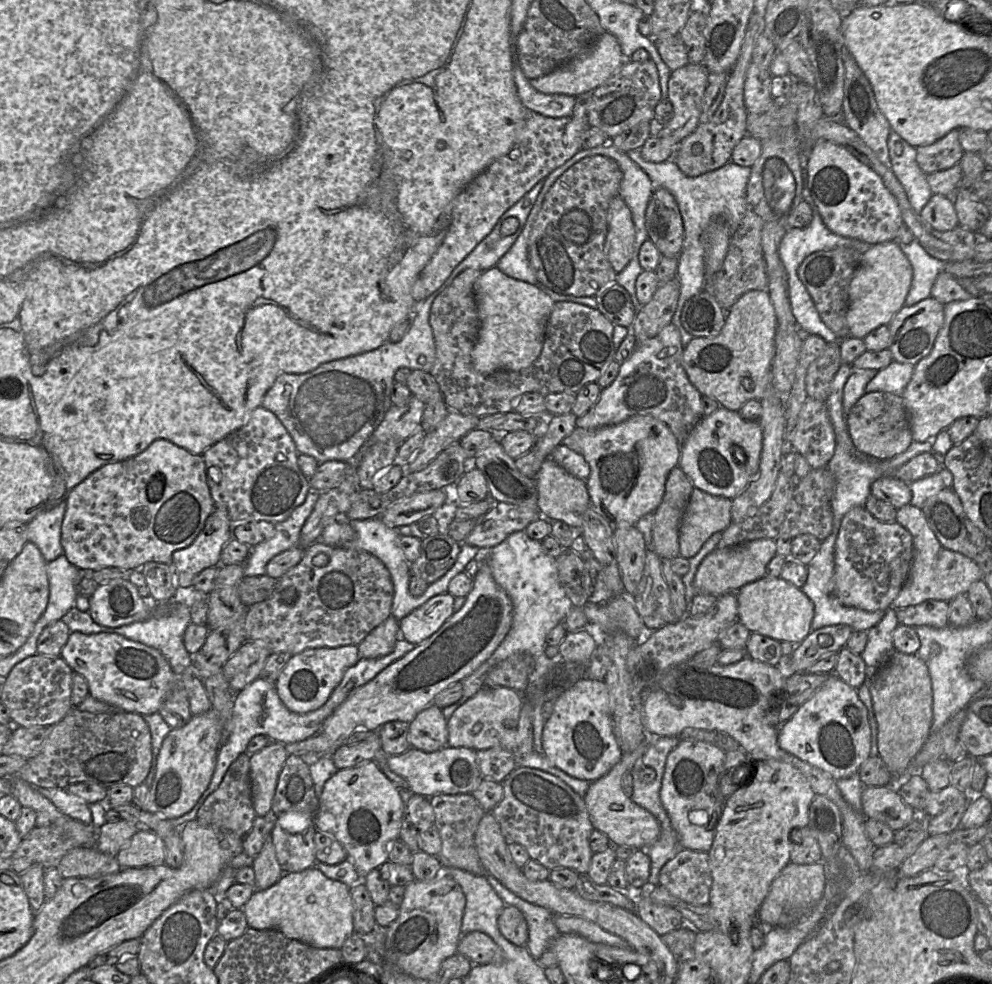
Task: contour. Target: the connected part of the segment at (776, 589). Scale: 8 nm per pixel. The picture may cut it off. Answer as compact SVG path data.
M763 577L744 585L735 592L738 602L738 621L751 632L759 633L779 642L800 644L812 631L814 604L800 588L781 577Z

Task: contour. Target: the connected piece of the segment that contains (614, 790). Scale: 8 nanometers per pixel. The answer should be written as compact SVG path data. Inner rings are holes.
M650 736L641 745L639 745L635 750L627 753L623 753L620 761L615 764L609 772L596 781L591 782L588 791L584 795L583 799L587 807L587 811L594 829L597 829L604 833L610 840L613 846L630 846L637 849L646 849L652 843L654 843L660 834L660 825L658 820L653 814L651 814L646 809L635 804L630 797L628 797L622 789L622 776L629 772L632 767L638 763L641 763L641 758L645 754L650 741L655 737L660 736Z

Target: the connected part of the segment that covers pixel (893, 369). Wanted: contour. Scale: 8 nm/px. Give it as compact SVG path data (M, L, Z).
M893 360L886 368L878 370L876 376L867 384L866 393L889 392L902 397L912 378L914 366Z

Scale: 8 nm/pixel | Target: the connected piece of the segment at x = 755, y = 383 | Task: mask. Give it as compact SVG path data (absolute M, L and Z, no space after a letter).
M752 290L726 312L726 321L715 337L694 337L684 347L683 366L690 382L702 396L714 398L732 411L750 400L761 400L772 384L778 321L767 290Z

